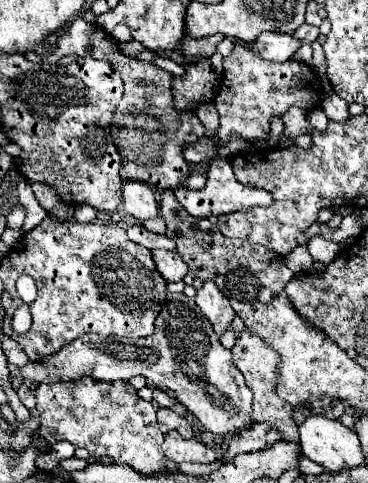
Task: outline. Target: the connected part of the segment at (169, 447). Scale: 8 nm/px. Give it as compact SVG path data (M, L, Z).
M170 431L166 435L162 451L174 463L188 461L188 463L204 463L204 465L208 465L208 463L216 461L216 453L210 447L206 447L204 443L200 443L196 439L184 439L176 431Z

